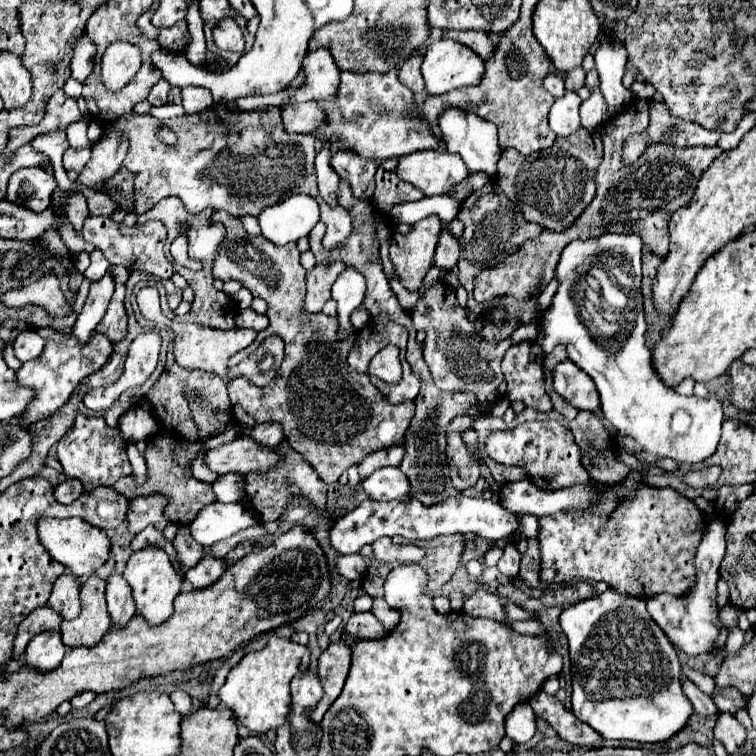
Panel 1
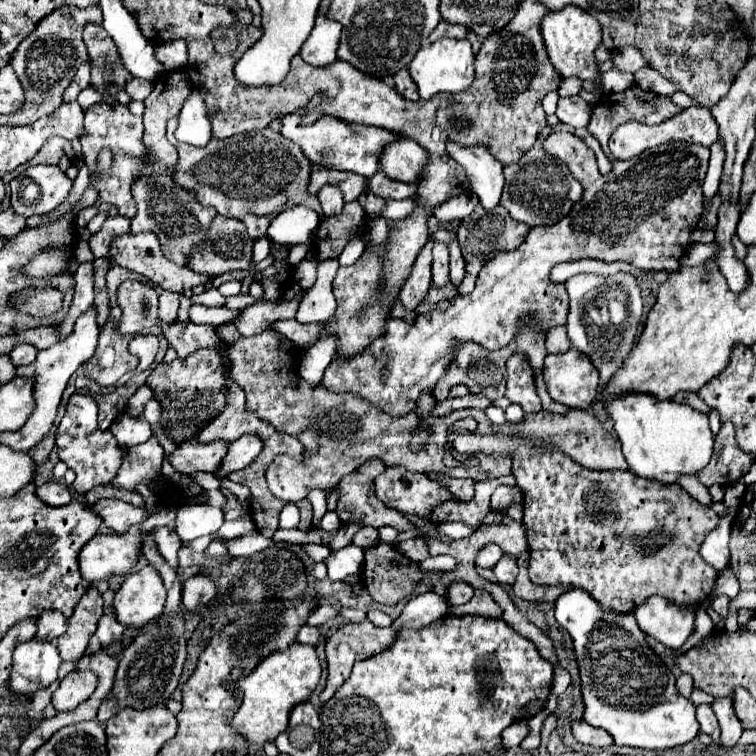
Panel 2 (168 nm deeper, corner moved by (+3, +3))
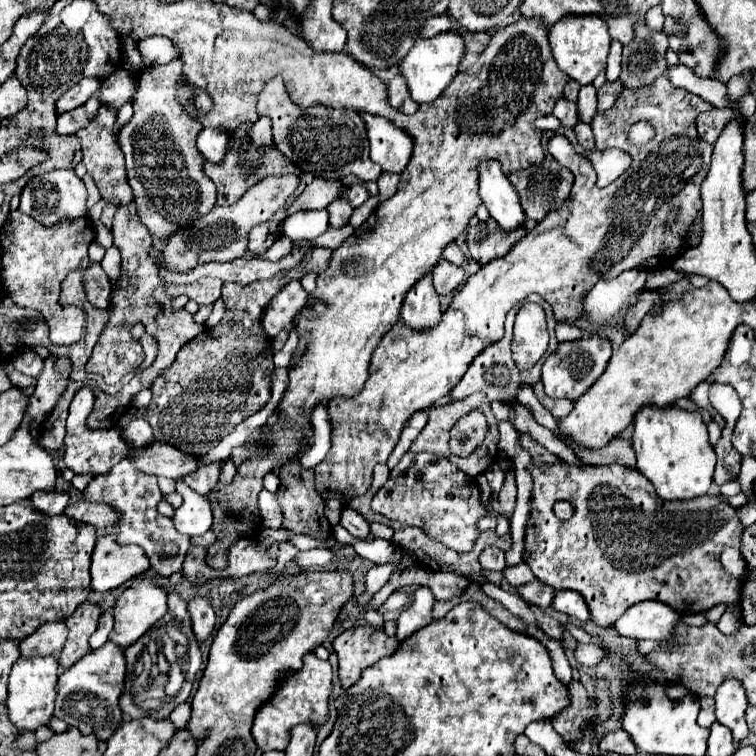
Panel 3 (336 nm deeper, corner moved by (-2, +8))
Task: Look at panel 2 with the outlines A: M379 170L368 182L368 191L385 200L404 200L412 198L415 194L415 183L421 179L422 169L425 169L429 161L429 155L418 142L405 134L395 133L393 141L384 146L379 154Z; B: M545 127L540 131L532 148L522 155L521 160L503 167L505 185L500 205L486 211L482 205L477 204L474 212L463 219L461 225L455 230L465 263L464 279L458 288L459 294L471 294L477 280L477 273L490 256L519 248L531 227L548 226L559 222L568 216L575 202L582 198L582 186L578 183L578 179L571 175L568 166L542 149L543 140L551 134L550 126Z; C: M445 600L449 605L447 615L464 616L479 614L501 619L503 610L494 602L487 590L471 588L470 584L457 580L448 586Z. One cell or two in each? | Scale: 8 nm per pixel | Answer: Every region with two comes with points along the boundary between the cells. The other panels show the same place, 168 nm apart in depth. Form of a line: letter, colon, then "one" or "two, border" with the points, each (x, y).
A: two, border (379, 169), (392, 179), (414, 185)
B: two, border (500, 205), (511, 217), (531, 226)
C: two, border (475, 589), (466, 603), (449, 606)

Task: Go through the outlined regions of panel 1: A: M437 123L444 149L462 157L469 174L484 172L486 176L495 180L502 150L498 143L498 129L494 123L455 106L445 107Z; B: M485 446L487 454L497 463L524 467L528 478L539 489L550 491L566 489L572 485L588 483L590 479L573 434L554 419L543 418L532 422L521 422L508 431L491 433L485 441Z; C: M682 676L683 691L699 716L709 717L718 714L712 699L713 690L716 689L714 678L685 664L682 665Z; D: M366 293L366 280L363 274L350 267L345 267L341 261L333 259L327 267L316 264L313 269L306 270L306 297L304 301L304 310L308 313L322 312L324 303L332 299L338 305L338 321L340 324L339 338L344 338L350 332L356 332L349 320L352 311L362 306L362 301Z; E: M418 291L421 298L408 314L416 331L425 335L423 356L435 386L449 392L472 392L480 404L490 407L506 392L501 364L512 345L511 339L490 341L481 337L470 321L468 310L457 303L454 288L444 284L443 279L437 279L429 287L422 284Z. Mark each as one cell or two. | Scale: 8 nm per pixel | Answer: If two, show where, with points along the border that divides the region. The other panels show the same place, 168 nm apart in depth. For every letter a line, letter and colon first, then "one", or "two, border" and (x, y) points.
A: one
B: one
C: two, border (683, 677), (692, 680), (711, 696)
D: two, border (345, 267), (332, 283), (330, 288), (332, 297)
E: one

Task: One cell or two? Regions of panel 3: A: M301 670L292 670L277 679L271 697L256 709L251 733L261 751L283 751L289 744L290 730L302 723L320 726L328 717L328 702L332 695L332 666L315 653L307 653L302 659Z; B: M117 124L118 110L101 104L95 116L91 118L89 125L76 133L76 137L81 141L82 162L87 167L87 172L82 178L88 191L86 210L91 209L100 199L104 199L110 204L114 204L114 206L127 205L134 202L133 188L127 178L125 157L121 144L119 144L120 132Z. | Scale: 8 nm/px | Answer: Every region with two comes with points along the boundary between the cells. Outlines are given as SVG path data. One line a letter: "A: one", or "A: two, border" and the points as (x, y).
A: one
B: two, border (86, 173), (92, 178), (102, 198)

